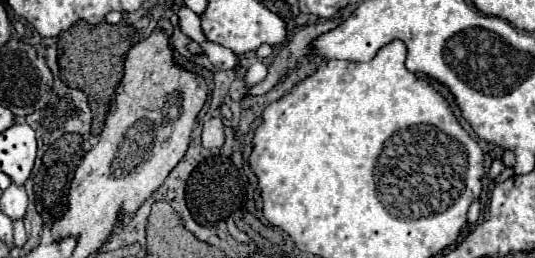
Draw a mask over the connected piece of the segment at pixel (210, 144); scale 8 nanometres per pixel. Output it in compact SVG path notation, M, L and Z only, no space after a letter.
M209 118L203 124L203 146L209 150L217 150L225 142L225 132L223 132L223 120L221 118Z

